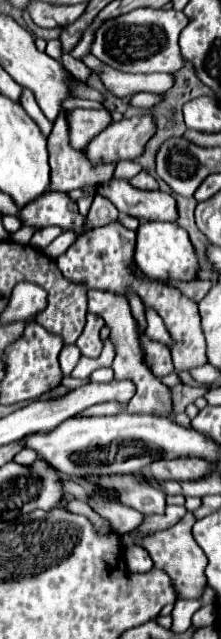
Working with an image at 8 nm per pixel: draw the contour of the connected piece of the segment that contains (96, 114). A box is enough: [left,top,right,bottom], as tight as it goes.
[66,109,112,149]

